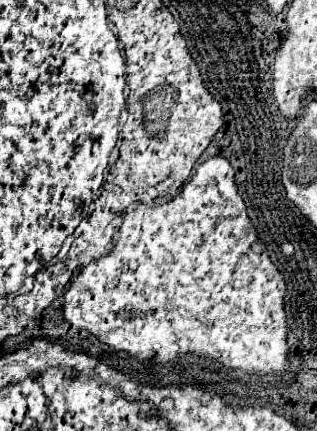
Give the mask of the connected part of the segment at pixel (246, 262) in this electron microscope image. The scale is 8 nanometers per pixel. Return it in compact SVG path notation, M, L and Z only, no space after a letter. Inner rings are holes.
M226 156L208 158L206 162L202 162L196 168L192 178L180 190L180 194L176 194L174 198L170 198L168 202L162 202L158 206L140 204L138 208L128 212L124 216L124 222L120 228L120 238L118 238L114 250L110 254L98 258L98 262L94 260L92 264L82 268L76 276L72 276L72 286L64 294L64 306L62 306L66 322L70 322L76 328L84 328L84 330L92 332L102 342L110 342L112 348L124 350L130 356L143 361L150 359L156 364L168 364L172 360L178 360L184 354L196 354L202 358L216 360L226 368L242 370L246 374L284 374L288 370L286 362L288 362L288 352L290 352L288 340L286 340L288 326L286 326L286 310L284 310L286 280L284 280L282 272L272 264L272 260L266 252L266 246L258 238L258 234L248 218L248 212L246 212L242 194L238 192L234 176L236 176L236 170L232 168L232 164Z

